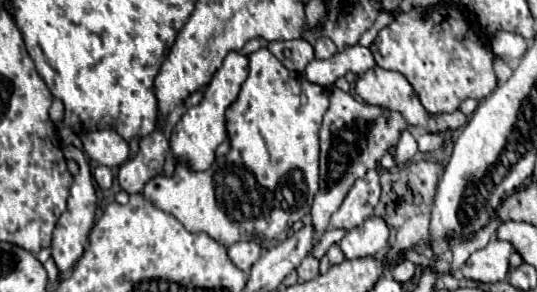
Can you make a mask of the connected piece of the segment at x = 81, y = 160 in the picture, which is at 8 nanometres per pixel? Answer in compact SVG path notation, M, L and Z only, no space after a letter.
M66 146L64 148L64 156L72 158L78 162L80 172L74 178L74 184L70 188L70 198L68 198L68 208L66 212L58 218L58 224L54 228L54 236L52 236L52 258L56 262L56 266L60 268L60 272L68 272L76 260L82 256L84 246L88 242L88 234L90 228L94 226L94 212L96 212L96 190L94 190L94 182L92 182L92 174L90 174L90 166L88 166L88 158L84 156L82 150L74 148L74 146Z

